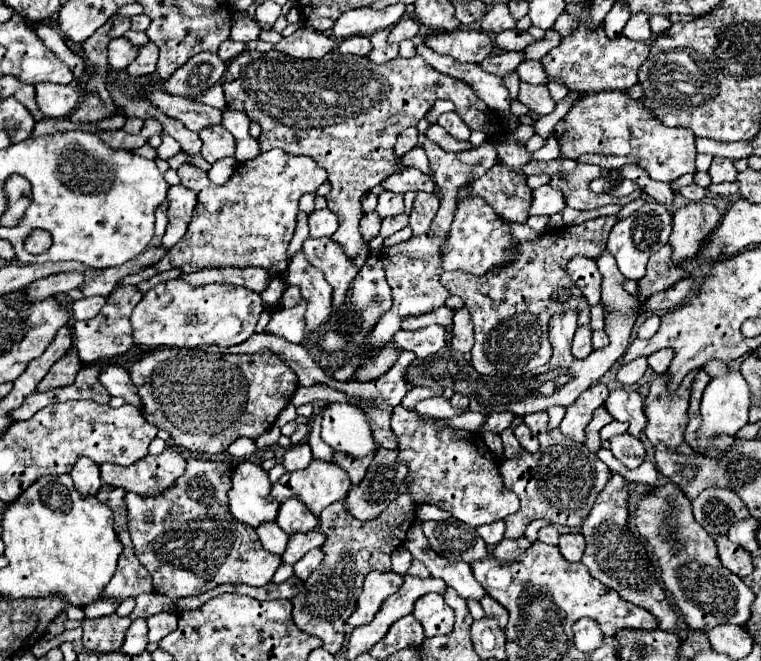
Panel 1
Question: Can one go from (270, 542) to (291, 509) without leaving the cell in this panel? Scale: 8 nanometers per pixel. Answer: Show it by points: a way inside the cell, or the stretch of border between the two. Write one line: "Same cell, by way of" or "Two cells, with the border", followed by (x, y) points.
Two cells, with the border (276, 521), (276, 524), (289, 535)

